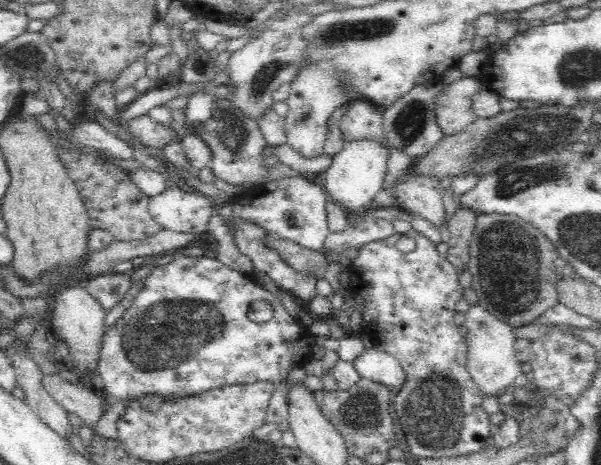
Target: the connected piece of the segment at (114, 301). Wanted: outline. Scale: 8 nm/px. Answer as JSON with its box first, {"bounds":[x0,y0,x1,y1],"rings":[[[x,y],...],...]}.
{"bounds":[85,271,132,310],"rings":[[[109,271],[106,274],[93,276],[85,285],[87,292],[104,308],[112,310],[126,296],[132,286],[130,272],[117,274]]]}

